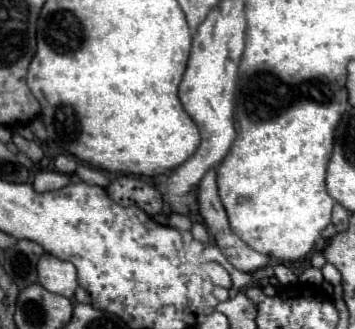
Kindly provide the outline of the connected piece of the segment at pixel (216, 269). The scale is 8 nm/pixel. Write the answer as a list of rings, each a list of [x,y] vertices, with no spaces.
[[[204,263],[204,271],[212,279],[214,285],[220,285],[220,287],[226,287],[226,289],[230,287],[230,275],[220,263]]]

